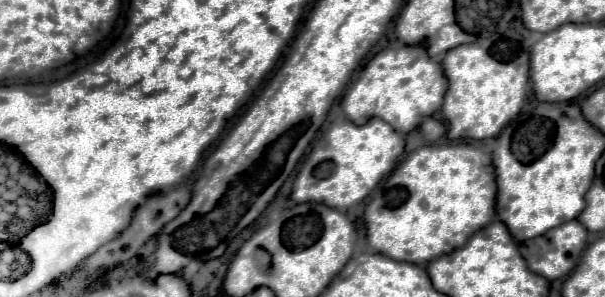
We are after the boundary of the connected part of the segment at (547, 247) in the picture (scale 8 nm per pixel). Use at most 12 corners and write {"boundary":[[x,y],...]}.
{"boundary":[[573,219],[519,243],[531,271],[553,281],[571,273],[587,229]]}

